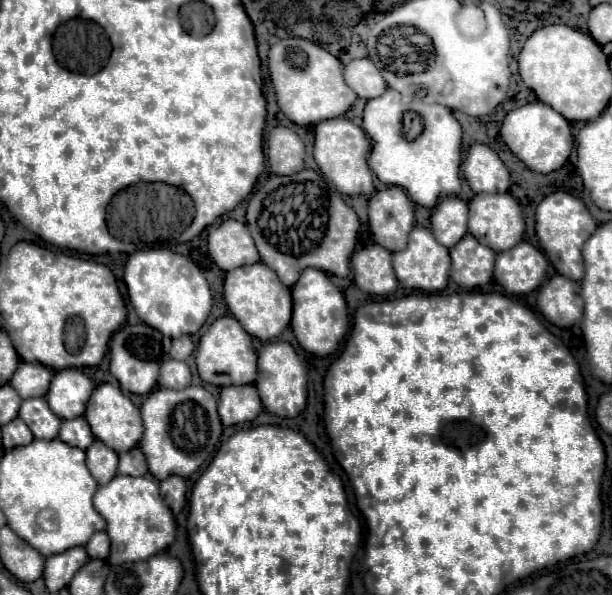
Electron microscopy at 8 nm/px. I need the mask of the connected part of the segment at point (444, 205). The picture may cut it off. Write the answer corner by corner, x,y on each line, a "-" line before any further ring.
454,195
440,199
440,203
430,213
430,225
436,241
444,247
454,247
468,231
466,219
468,203
464,199

